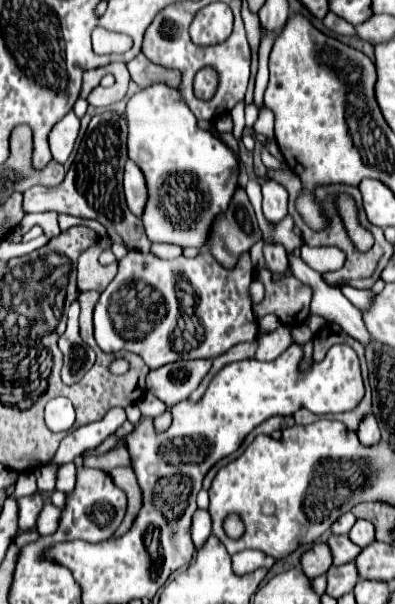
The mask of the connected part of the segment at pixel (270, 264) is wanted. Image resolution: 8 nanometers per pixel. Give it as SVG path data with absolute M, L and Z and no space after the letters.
M264 245L264 269L274 275L284 275L288 271L288 257L282 245Z

